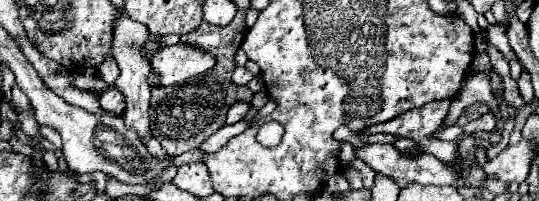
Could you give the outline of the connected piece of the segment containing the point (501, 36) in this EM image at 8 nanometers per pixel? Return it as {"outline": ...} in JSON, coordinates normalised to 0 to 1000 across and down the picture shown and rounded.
{"outline":[[[905,119],[905,139],[902,139],[902,189],[905,189],[905,209],[913,219],[913,229],[920,229],[928,259],[931,259],[931,279],[942,299],[942,289],[961,289],[957,269],[954,269],[954,249],[942,229],[942,209],[939,209],[939,129],[931,129],[931,119]]]}

